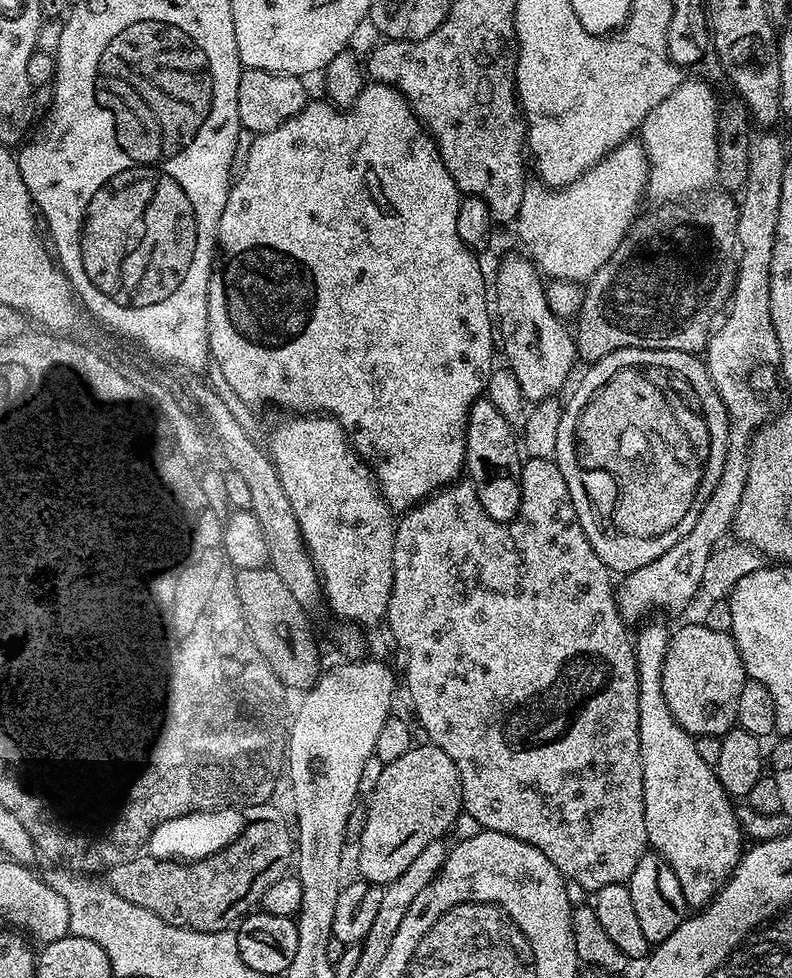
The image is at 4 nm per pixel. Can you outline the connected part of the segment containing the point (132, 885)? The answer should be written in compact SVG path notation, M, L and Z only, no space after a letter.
M263 809L261 820L245 823L241 834L221 852L201 860L159 860L137 854L131 860L109 868L107 887L118 898L158 914L170 926L199 932L223 932L249 915L263 901L266 890L289 875L294 864L294 832L278 809Z

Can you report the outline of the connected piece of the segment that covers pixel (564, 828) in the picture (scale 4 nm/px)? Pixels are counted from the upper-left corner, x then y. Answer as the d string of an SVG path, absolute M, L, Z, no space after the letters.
M542 458L525 459L524 469L518 472L520 481L520 509L516 511L513 520L501 522L490 518L486 510L482 510L482 502L478 502L476 493L477 485L471 479L460 478L455 482L439 489L427 500L421 500L414 508L408 509L399 517L395 525L394 534L394 554L392 555L392 593L388 603L388 614L386 625L392 631L392 636L396 639L398 647L404 651L404 676L402 672L402 684L408 687L408 696L412 699L412 708L416 711L416 716L420 719L420 724L424 727L424 732L429 741L440 747L453 759L454 766L457 767L461 778L461 802L463 811L474 822L478 822L481 829L498 834L510 834L510 838L518 838L546 854L550 862L563 874L565 881L577 884L580 888L585 888L588 894L594 894L602 886L614 886L615 884L627 884L628 879L634 874L634 866L644 857L648 848L648 835L646 834L646 810L644 809L644 779L642 778L642 758L640 757L640 739L638 738L638 674L636 673L636 650L633 641L630 639L630 632L626 622L621 619L620 612L616 609L616 597L614 593L614 580L610 575L610 569L594 554L582 526L578 522L578 514L574 510L574 502L566 490L566 478L562 478L562 470L556 465L555 459L543 460Z

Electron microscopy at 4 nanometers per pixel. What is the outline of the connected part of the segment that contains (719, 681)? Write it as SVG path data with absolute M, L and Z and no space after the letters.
M702 622L684 624L677 632L671 633L662 666L662 694L676 721L694 738L722 737L733 728L738 714L738 694L742 694L745 679L746 673L738 654L738 646L729 633L710 630Z

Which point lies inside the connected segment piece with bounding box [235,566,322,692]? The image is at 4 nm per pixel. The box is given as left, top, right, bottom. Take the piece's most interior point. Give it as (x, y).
(278, 622)

